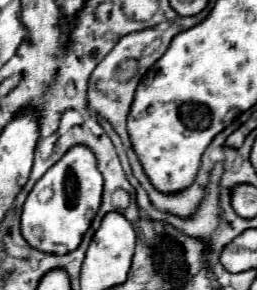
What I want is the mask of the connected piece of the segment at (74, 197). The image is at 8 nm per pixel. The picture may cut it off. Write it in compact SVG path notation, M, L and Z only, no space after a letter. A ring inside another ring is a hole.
M83 144L69 148L69 152L65 152L65 156L57 164L53 164L53 168L49 168L49 172L45 172L45 176L41 176L41 180L37 180L37 184L29 192L21 212L23 238L33 248L51 254L67 254L75 250L99 210L101 192L103 176L97 170L97 156ZM45 188L49 188L53 194L47 202L41 202L39 194Z

